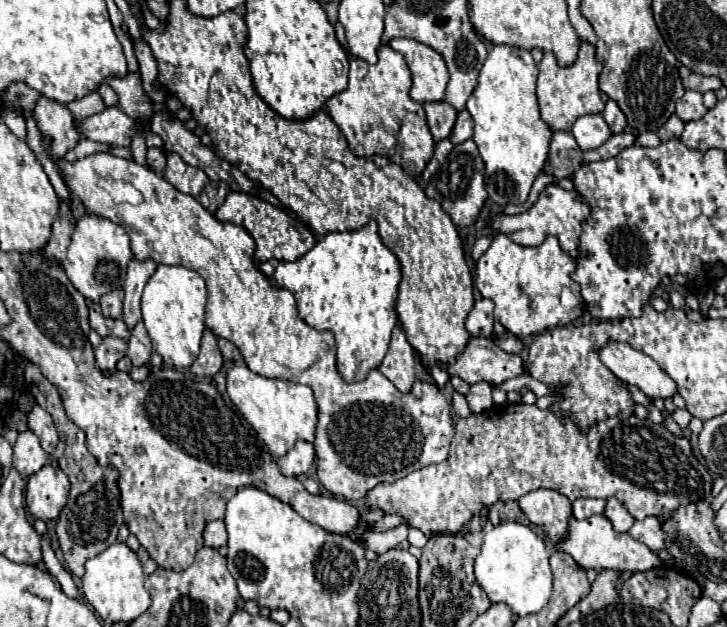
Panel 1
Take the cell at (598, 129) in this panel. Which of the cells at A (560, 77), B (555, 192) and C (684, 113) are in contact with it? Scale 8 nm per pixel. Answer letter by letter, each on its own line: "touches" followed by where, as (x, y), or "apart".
A: touches (582, 116)
B: apart
C: apart

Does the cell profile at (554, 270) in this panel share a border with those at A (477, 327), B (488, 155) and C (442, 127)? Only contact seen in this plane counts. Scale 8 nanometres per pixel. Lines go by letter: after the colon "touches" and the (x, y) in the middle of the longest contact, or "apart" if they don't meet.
A: touches (493, 305)
B: apart
C: apart

